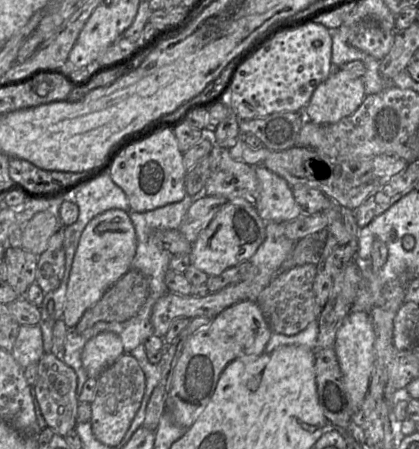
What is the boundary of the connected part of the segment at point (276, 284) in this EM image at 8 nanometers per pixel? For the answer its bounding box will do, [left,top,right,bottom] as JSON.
[256,263,323,336]

